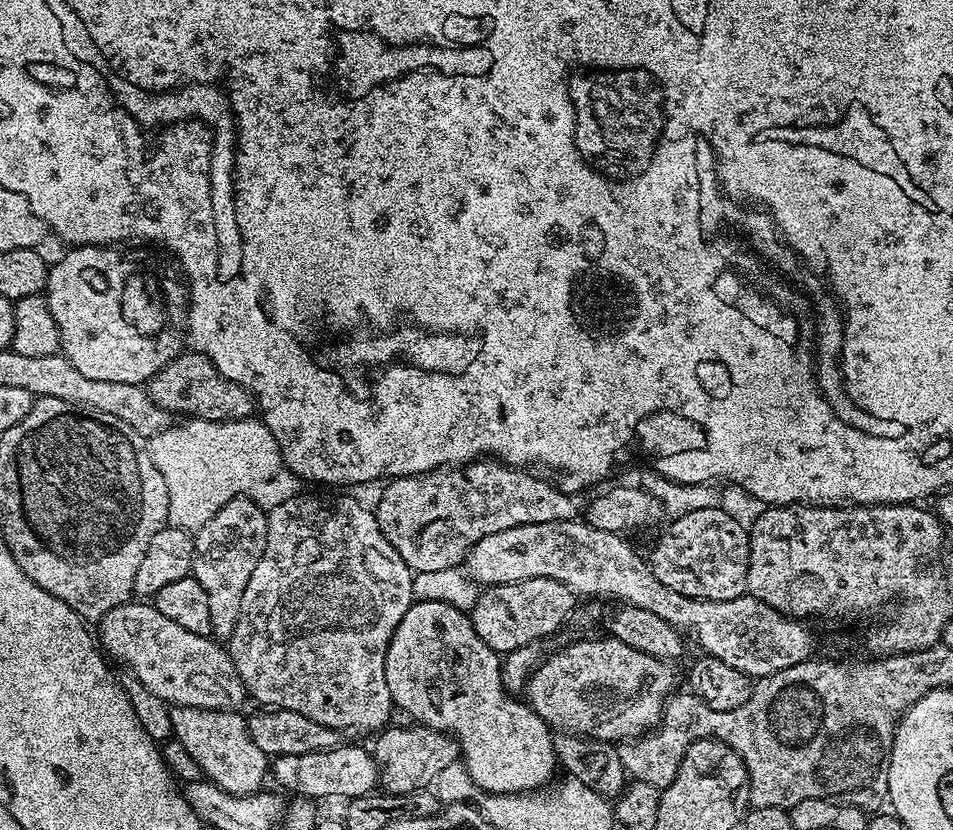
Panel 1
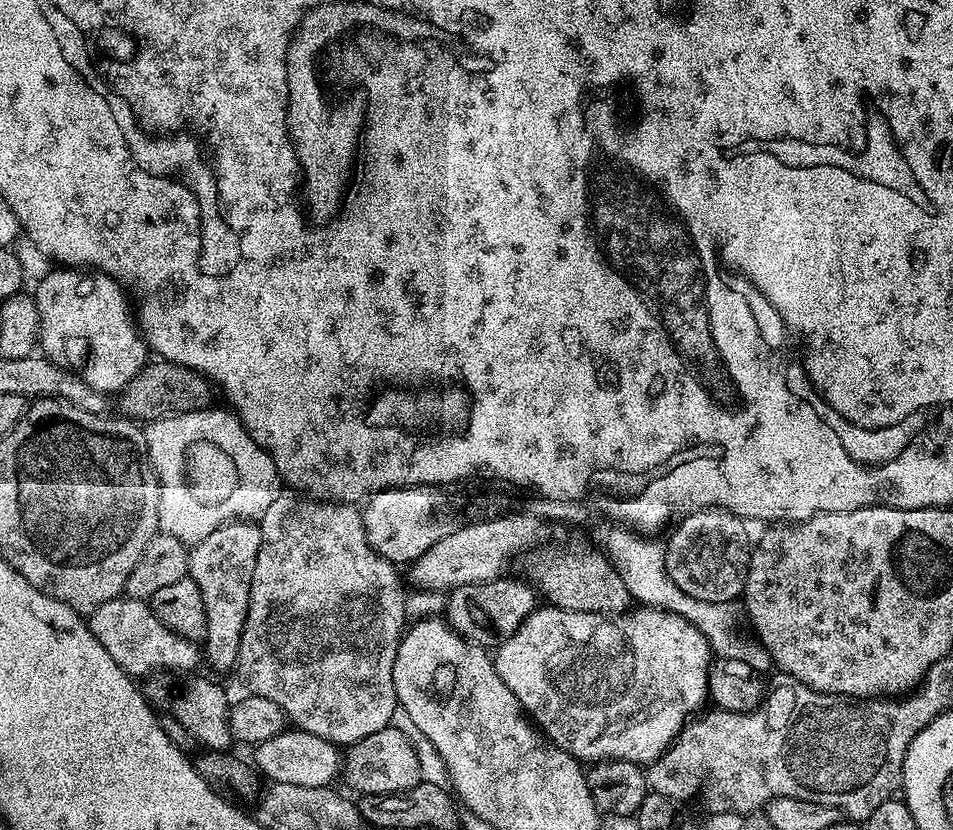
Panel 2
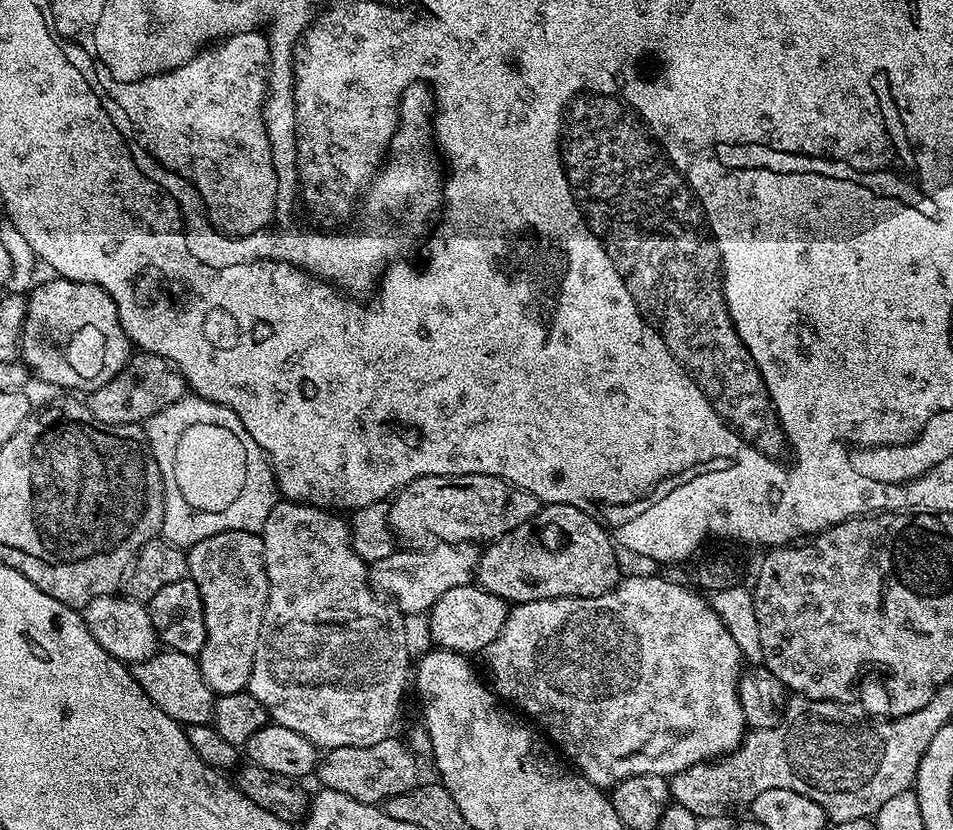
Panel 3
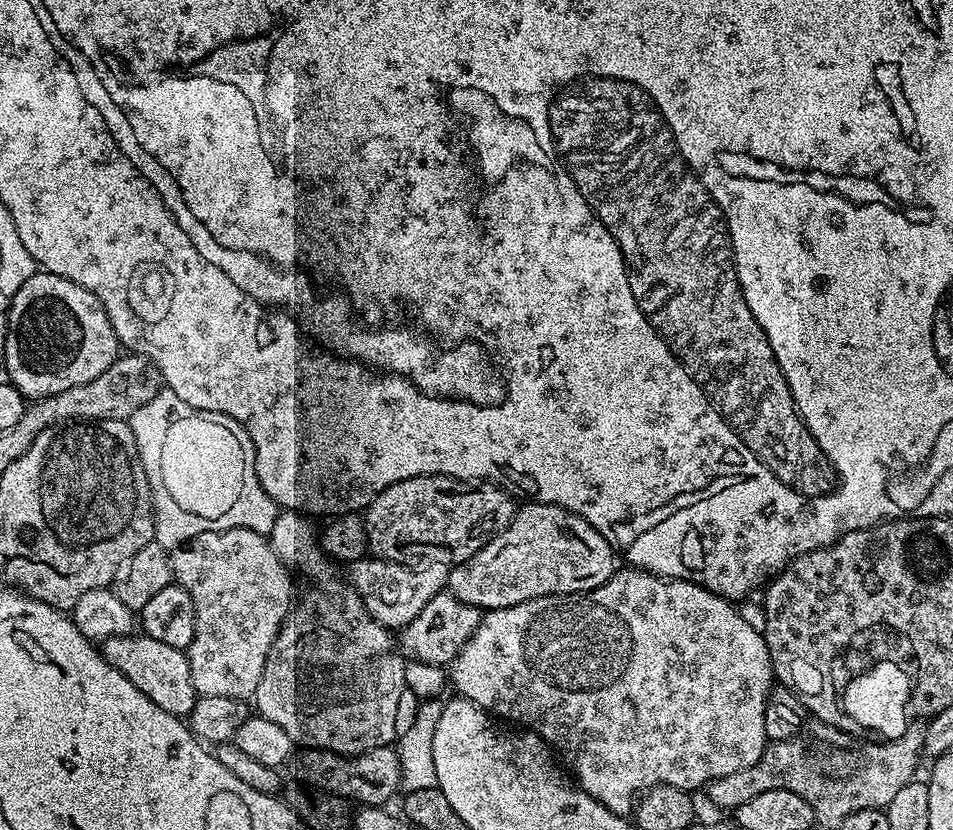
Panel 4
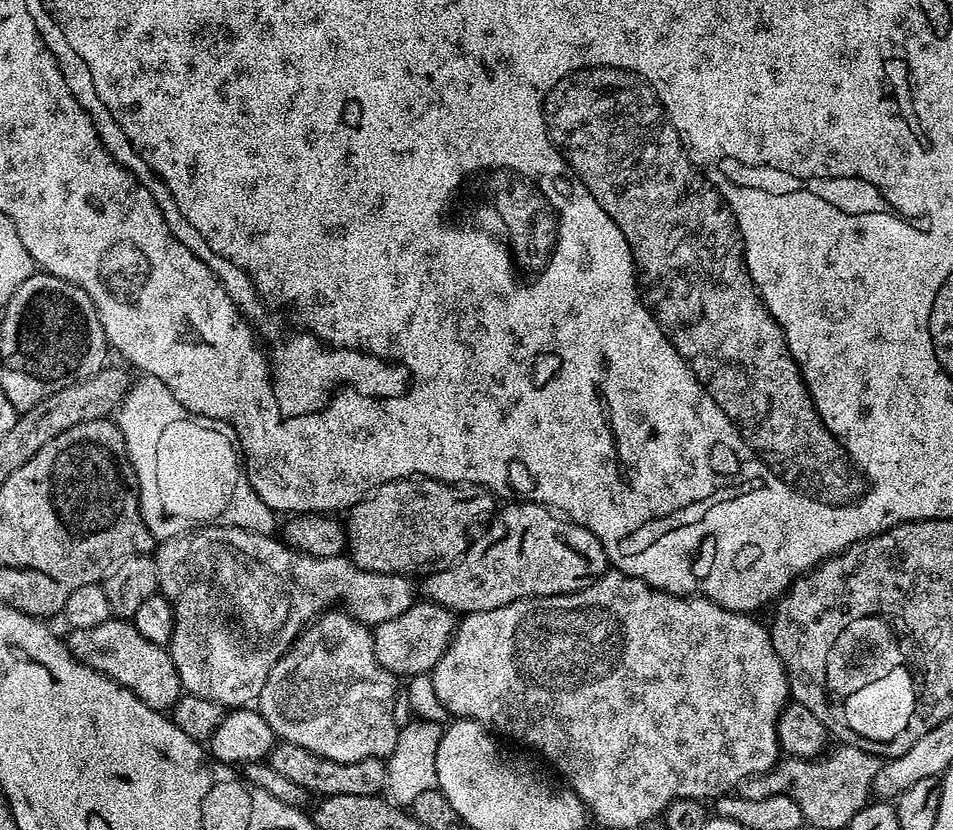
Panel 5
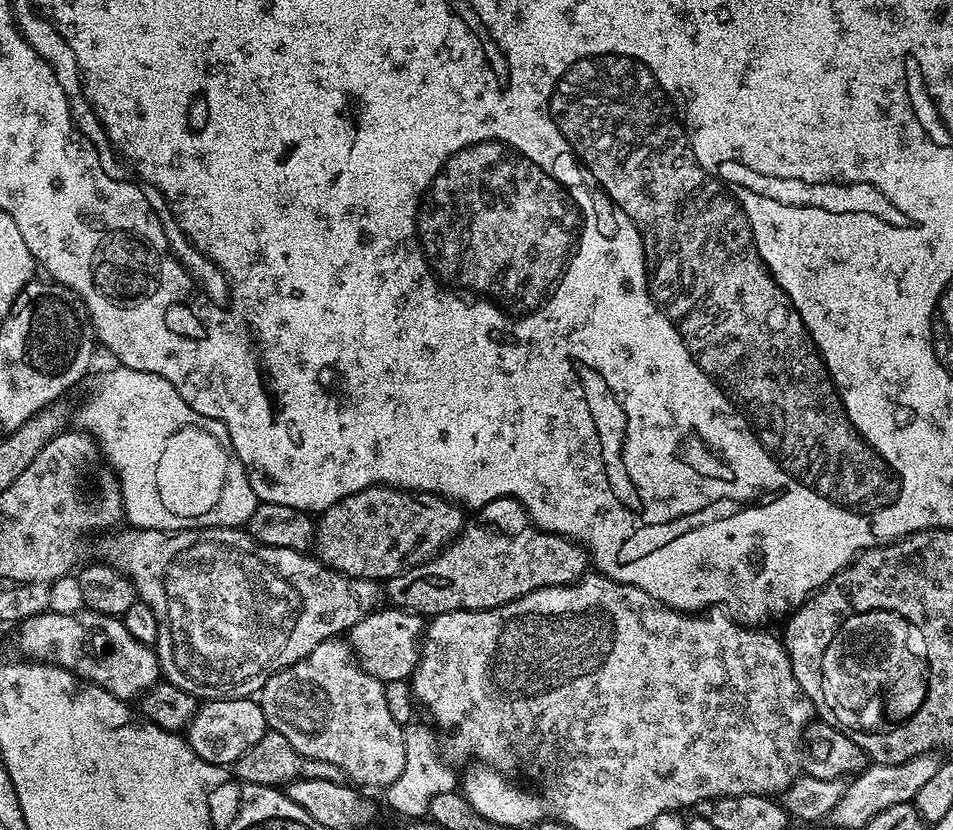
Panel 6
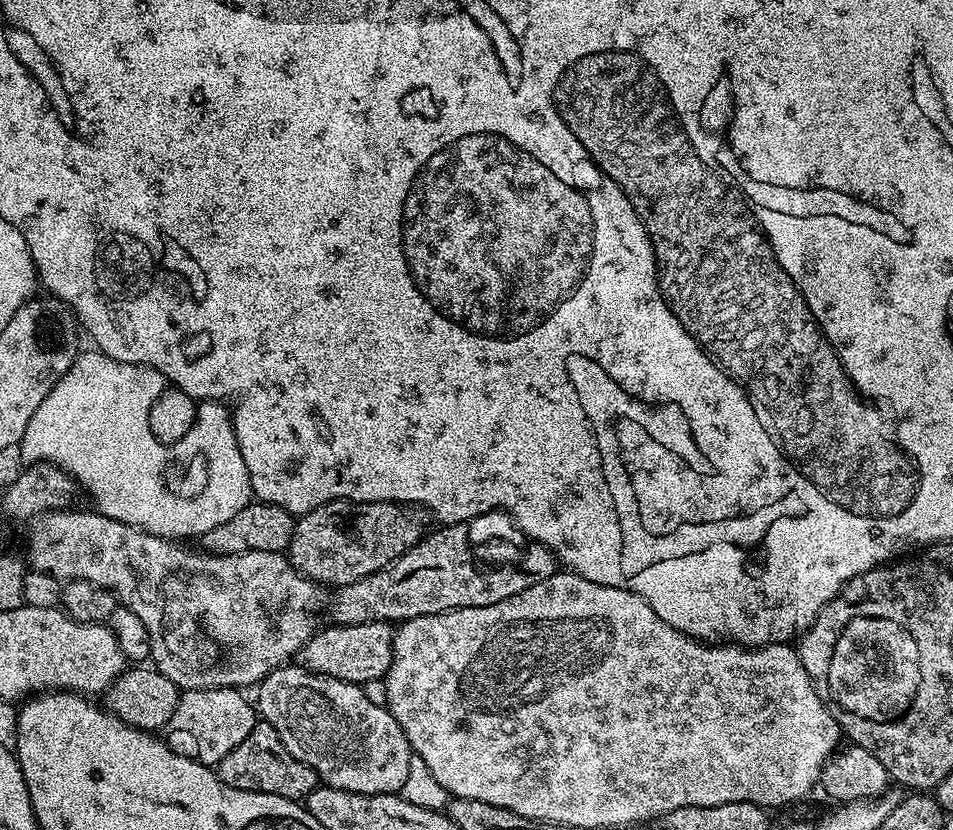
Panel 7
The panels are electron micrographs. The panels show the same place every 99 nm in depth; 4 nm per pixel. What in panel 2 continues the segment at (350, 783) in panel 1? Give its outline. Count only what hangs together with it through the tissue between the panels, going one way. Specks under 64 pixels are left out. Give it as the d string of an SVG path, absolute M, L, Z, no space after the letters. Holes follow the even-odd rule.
M285 730L274 738L255 745L254 752L256 771L273 784L327 788L333 783L332 779L339 777L342 772L341 749L326 738L318 738L309 732Z

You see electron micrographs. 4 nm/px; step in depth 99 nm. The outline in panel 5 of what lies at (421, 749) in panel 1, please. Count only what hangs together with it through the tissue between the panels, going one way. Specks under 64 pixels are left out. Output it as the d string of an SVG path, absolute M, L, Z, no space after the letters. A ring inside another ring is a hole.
M287 742L277 743L272 753L266 758L266 763L274 766L274 770L282 774L282 778L290 778L290 782L298 782L298 786L302 786L310 794L320 798L338 794L379 796L385 791L387 782L388 765L381 758L362 758L362 762L334 762L302 746Z

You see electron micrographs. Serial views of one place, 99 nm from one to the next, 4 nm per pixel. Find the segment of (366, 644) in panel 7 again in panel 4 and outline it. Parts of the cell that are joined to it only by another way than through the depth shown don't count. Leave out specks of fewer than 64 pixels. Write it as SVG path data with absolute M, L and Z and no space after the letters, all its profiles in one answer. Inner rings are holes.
M447 590L434 594L430 602L414 618L398 632L398 648L408 660L417 660L423 664L433 666L451 665L452 659L466 646L466 642L478 630L480 625L481 609L470 606Z

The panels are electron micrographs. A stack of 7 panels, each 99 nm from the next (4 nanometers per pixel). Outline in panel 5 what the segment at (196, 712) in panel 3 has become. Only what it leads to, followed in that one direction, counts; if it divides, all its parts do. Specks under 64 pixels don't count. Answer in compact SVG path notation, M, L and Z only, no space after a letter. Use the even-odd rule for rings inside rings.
M109 618L98 626L74 628L67 634L66 643L74 658L130 689L155 712L167 713L180 700L182 689L171 651L165 645L142 638L131 622Z

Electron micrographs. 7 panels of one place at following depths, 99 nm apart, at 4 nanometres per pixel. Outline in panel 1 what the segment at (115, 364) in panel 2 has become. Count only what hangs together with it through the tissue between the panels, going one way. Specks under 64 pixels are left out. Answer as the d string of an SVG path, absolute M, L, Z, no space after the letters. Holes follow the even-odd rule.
M81 244L67 249L68 253L48 269L46 295L50 314L58 322L60 352L86 378L98 378L98 382L126 382L147 385L148 379L162 366L185 351L186 332L183 327L168 324L168 308L160 291L164 284L160 276L147 264L144 252L123 252L120 246Z

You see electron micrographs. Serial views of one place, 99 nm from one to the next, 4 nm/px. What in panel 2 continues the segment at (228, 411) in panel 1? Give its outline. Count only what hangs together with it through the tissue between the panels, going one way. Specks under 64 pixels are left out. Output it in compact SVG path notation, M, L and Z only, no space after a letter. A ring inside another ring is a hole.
M157 359L145 364L144 369L119 392L118 400L125 417L136 422L151 422L164 416L176 416L180 412L209 407L213 403L212 391L213 385L202 373L169 360Z

